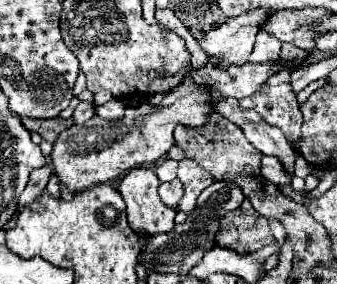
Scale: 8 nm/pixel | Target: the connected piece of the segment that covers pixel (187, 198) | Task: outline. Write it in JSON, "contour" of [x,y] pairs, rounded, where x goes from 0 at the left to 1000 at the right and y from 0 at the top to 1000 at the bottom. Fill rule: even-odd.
{"contour":[[[567,560],[531,567],[531,616],[525,623],[531,623],[531,637],[543,644],[543,665],[549,665],[549,680],[543,680],[537,708],[531,708],[531,743],[561,757],[585,722],[591,680],[608,658],[620,658],[638,630],[632,630],[632,616],[620,602],[585,588]]]}

